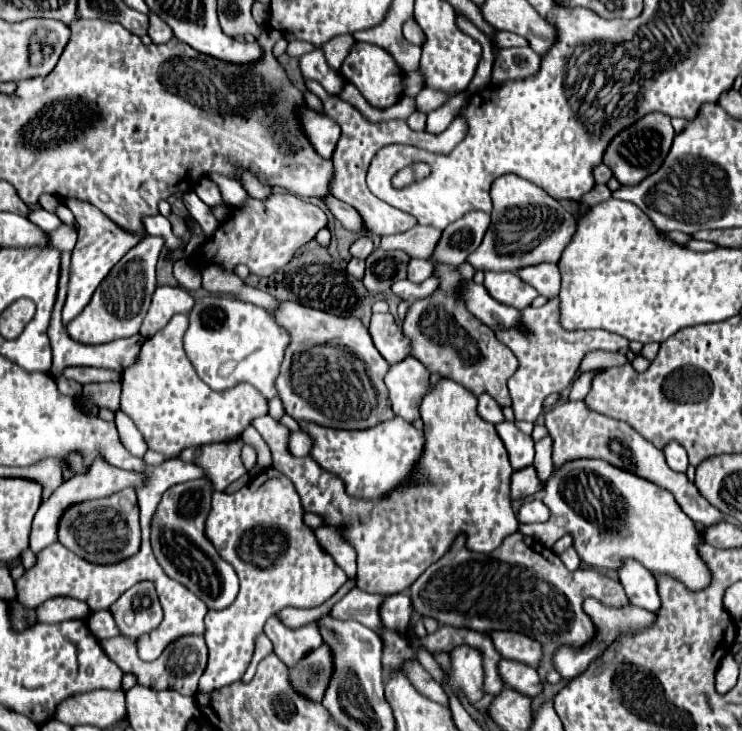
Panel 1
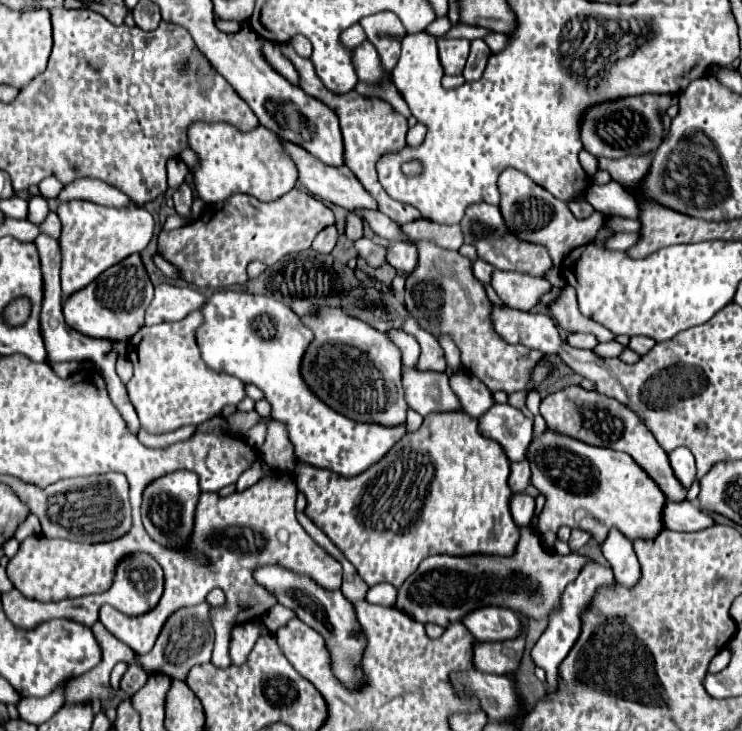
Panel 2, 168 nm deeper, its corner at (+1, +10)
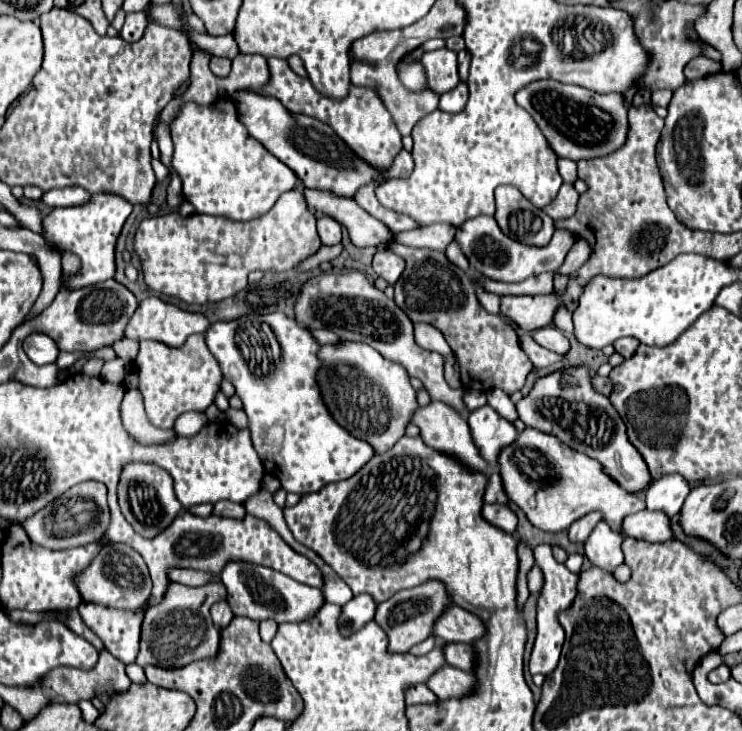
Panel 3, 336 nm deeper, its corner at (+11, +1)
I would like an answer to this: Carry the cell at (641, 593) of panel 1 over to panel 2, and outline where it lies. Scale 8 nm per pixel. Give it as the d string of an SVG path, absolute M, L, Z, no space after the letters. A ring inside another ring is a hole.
M610 530L606 542L602 544L602 554L610 562L618 584L622 586L638 584L642 572L632 542L626 536L622 536L618 530Z

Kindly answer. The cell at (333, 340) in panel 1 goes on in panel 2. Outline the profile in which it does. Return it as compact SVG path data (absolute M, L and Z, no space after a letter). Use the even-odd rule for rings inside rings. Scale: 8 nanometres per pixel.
M316 308L300 320L314 332L314 340L306 348L300 364L300 376L314 396L356 422L384 426L406 422L408 404L400 384L400 352L382 332L354 316L346 316L342 308Z

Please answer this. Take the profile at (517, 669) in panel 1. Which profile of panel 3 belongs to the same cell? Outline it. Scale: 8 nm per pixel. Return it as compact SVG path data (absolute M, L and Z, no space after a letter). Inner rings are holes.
M444 643L444 659L462 671L474 669L474 649L470 643Z

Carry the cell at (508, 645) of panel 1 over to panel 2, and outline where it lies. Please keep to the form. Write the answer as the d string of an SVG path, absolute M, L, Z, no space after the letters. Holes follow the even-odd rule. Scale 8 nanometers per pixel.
M496 606L478 608L476 612L470 612L462 622L480 642L514 640L514 636L520 636L524 630L522 620L516 612Z

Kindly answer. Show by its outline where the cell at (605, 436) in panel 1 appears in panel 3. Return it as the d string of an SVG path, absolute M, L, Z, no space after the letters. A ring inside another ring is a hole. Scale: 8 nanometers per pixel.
M586 365L560 369L536 379L530 393L516 403L516 411L518 419L524 421L526 427L554 435L568 447L600 461L602 469L608 471L608 475L628 493L648 489L652 481L648 465L640 453L636 453L636 447L628 441L626 425L612 407L610 399L594 389L590 369Z

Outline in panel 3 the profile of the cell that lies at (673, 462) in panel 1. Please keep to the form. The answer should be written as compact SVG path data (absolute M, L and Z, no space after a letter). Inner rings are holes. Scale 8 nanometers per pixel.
M678 473L664 475L652 481L652 485L648 487L648 493L646 493L648 511L662 511L672 519L674 515L678 515L688 493L690 493L690 487L688 487L688 481L684 481L684 477L680 477Z

